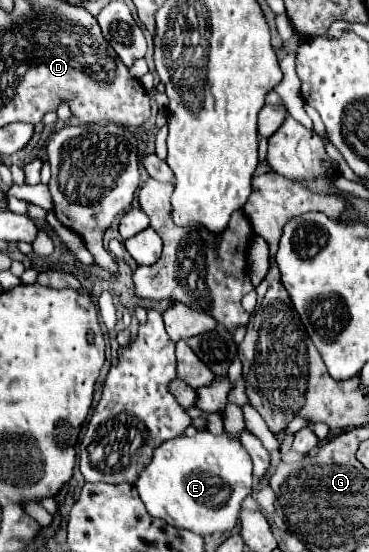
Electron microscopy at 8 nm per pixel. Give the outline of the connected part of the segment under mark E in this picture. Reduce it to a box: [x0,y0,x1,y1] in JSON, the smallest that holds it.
[136,402,252,536]

